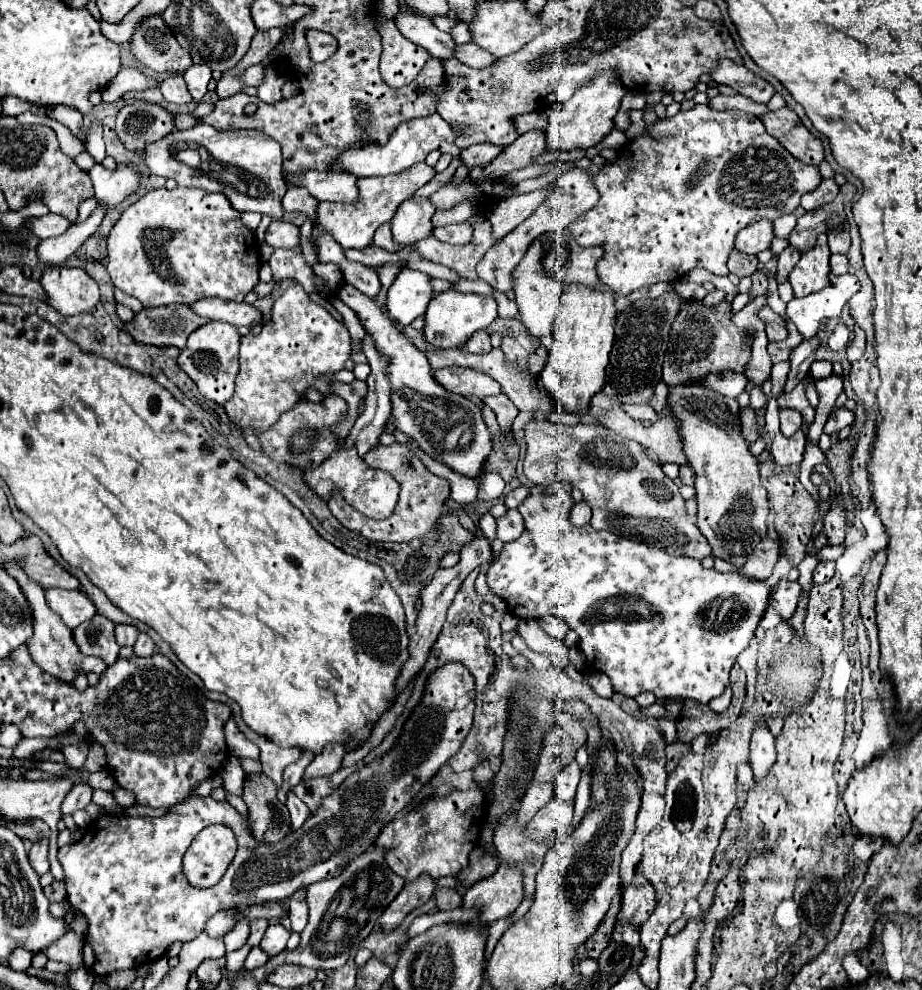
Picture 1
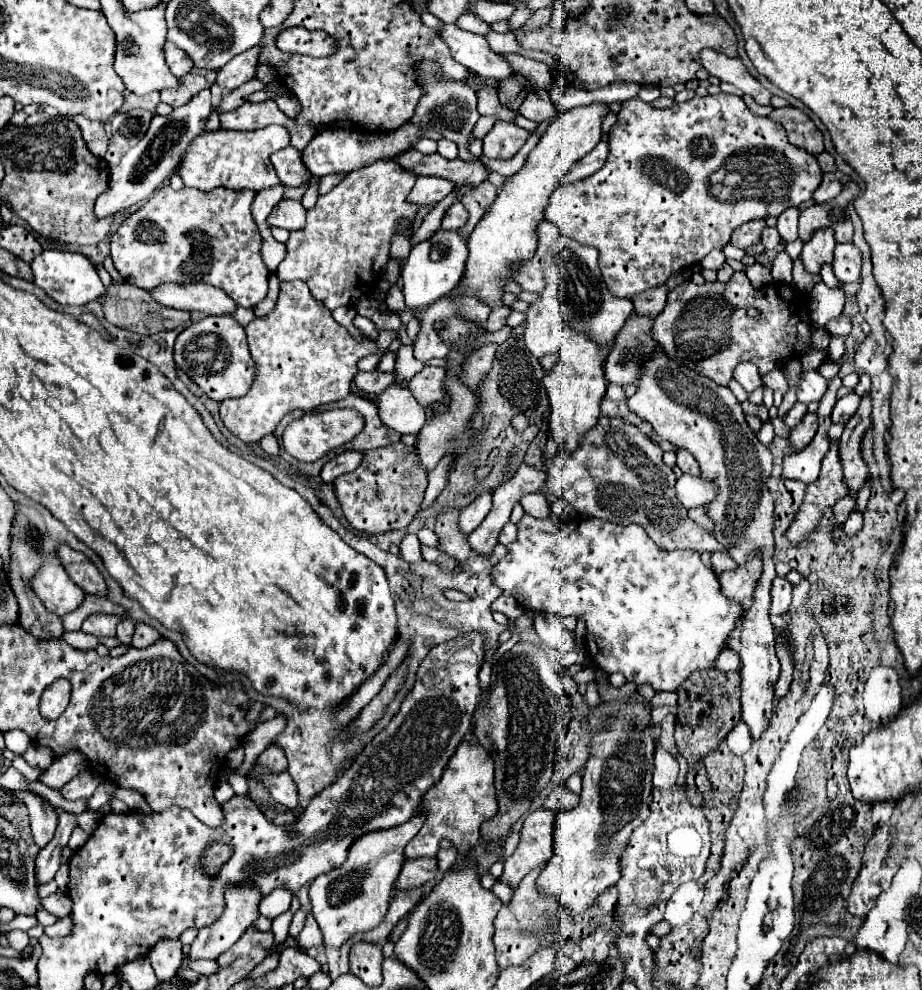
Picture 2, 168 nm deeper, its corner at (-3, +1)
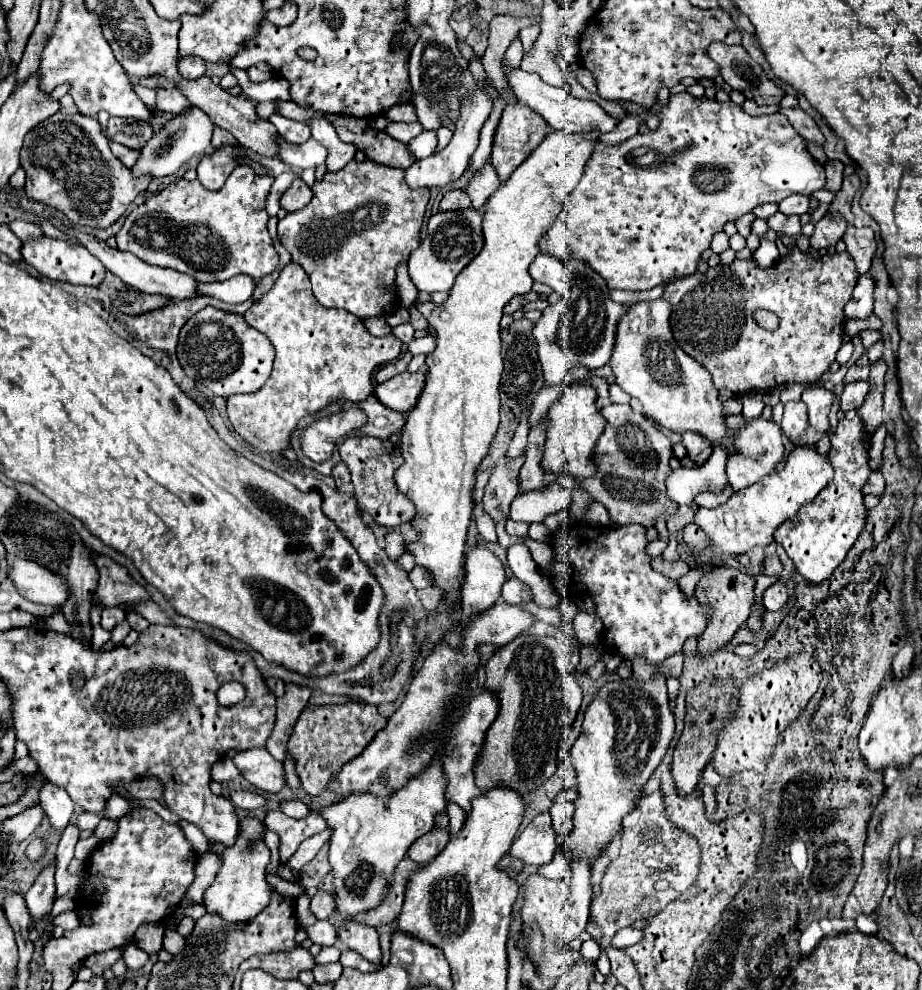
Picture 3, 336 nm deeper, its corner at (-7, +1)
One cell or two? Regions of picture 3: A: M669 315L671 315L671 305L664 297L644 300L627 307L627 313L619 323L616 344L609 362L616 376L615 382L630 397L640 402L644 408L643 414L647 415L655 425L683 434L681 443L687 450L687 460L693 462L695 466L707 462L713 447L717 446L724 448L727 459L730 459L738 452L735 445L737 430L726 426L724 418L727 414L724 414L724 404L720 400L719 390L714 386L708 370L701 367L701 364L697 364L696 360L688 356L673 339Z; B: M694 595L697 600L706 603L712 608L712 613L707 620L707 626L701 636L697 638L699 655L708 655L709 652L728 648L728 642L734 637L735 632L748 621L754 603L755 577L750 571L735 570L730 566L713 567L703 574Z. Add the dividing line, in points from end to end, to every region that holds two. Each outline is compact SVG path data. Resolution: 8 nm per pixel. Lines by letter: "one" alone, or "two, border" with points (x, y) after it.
A: two, border (683, 435), (691, 431), (701, 435), (713, 446)
B: one

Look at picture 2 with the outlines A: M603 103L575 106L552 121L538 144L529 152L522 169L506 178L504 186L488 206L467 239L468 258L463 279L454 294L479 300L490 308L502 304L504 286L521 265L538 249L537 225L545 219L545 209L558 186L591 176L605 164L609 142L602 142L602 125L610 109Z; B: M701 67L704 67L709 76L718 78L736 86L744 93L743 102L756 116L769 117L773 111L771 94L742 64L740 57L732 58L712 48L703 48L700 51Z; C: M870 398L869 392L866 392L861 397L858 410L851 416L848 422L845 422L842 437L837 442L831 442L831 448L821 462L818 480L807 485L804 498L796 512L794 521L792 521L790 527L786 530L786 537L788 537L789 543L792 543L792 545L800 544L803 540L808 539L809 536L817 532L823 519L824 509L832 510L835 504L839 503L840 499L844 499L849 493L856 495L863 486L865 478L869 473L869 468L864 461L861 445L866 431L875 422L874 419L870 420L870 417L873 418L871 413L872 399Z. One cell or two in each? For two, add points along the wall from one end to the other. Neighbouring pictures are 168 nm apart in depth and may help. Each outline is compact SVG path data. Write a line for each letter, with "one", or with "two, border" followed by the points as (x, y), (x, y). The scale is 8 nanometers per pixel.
A: two, border (601, 141), (565, 174), (561, 179), (561, 183)
B: two, border (744, 95), (748, 94), (761, 105), (770, 104)
C: two, border (839, 441), (838, 451), (842, 475), (849, 492)

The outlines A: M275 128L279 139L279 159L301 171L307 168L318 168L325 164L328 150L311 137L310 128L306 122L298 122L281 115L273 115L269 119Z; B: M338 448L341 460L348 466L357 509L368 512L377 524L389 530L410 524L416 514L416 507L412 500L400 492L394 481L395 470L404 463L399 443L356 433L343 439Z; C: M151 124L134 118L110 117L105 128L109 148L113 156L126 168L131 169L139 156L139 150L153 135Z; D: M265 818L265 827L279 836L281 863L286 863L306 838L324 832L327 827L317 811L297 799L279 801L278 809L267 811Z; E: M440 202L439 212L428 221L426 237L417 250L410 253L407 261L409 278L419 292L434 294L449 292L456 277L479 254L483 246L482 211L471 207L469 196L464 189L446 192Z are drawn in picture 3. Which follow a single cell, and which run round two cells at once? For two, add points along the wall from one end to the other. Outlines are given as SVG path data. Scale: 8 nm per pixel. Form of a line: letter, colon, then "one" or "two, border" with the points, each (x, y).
A: two, border (311, 137), (299, 144), (292, 144), (280, 138)
B: one
C: two, border (109, 139), (113, 139), (138, 151)
D: two, border (278, 808), (285, 815), (295, 818), (303, 817), (311, 809)
E: two, border (470, 207), (456, 211), (439, 212)

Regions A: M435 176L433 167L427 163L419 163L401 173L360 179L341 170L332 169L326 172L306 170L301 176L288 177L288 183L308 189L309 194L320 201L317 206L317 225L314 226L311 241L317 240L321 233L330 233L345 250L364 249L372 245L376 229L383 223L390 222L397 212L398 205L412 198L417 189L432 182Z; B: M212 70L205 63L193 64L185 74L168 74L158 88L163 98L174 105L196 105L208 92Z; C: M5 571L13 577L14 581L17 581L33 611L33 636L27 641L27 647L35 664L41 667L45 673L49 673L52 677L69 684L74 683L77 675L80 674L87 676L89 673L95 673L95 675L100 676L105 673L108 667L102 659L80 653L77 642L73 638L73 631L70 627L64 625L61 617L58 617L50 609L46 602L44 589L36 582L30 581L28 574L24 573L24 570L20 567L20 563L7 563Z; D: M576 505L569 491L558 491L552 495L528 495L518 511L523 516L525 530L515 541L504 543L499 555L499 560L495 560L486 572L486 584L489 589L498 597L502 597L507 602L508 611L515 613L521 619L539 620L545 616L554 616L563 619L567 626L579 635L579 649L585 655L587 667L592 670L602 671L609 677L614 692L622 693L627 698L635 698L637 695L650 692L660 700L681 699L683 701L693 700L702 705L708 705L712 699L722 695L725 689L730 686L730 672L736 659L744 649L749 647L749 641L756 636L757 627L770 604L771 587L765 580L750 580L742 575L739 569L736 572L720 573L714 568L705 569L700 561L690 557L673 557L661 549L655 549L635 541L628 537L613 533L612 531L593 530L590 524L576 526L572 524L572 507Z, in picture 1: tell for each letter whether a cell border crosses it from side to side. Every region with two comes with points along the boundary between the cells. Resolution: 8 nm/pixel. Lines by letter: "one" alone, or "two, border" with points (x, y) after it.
A: two, border (358, 179), (356, 186), (359, 198), (354, 204), (333, 201), (320, 202)
B: two, border (182, 74), (181, 76), (191, 97), (192, 104)
C: one
D: one

